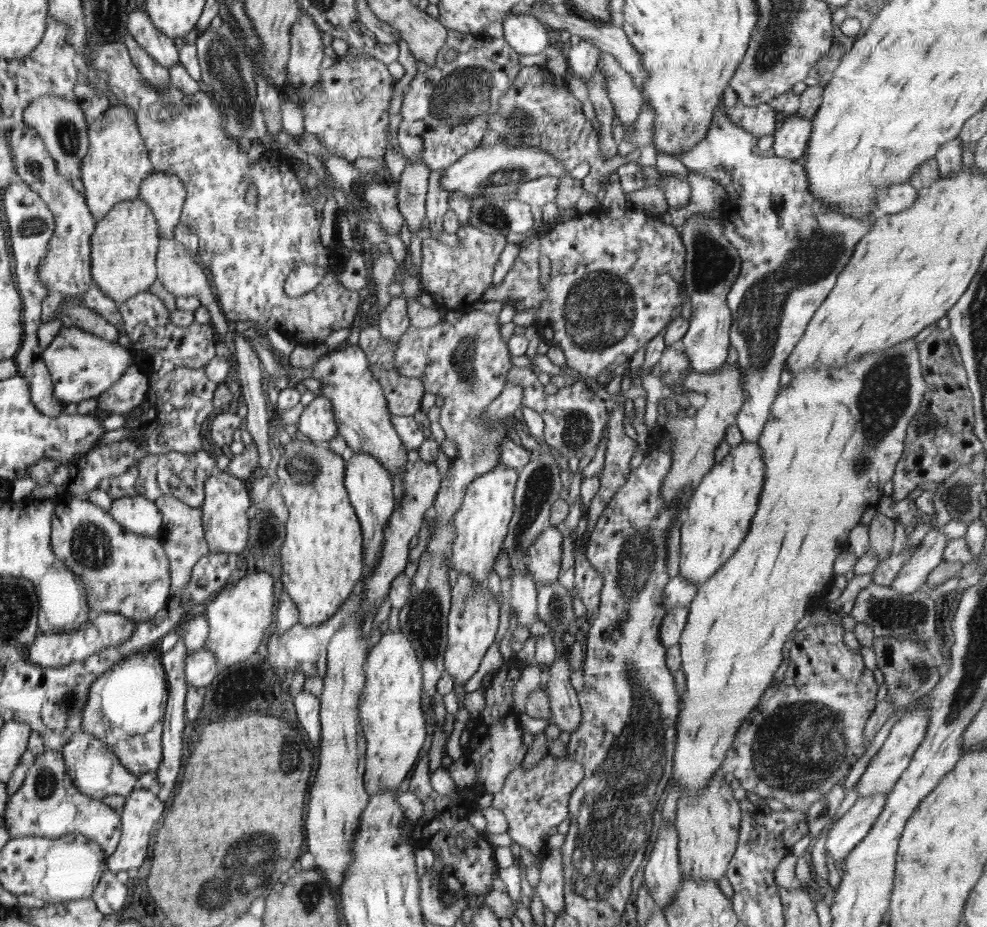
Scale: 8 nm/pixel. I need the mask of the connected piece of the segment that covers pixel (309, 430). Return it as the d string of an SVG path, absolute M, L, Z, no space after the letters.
M319 396L306 406L297 422L300 432L310 441L330 442L339 434L330 400Z

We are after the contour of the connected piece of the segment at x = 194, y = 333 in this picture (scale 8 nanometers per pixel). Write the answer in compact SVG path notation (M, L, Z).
M148 291L139 292L127 302L117 305L125 322L125 332L132 340L140 354L136 364L140 371L154 384L166 374L186 366L190 369L200 369L208 365L216 354L216 333L212 324L192 322L188 326L177 327L171 321L171 311L166 305Z

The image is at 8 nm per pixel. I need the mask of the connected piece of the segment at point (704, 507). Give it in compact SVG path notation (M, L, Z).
M742 441L698 483L681 527L679 574L689 583L698 586L705 583L742 544L758 509L764 475L765 462L760 446Z

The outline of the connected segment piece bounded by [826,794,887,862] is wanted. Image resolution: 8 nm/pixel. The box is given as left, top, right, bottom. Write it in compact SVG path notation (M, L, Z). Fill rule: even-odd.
M887 794L860 797L836 822L826 836L826 851L834 861L843 862L856 848L885 807Z

